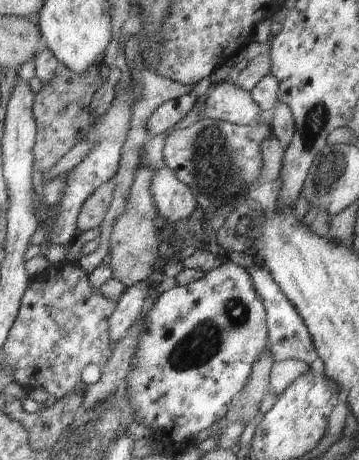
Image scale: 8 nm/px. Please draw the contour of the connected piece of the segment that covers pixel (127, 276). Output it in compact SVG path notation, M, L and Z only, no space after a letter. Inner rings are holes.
M138 163L126 207L123 214L116 219L110 235L109 251L112 260L109 264L113 269L113 278L119 280L126 288L148 281L162 263L162 258L157 256L159 243L155 219L158 215L158 206L155 205L154 193L151 193L155 172L145 163Z

